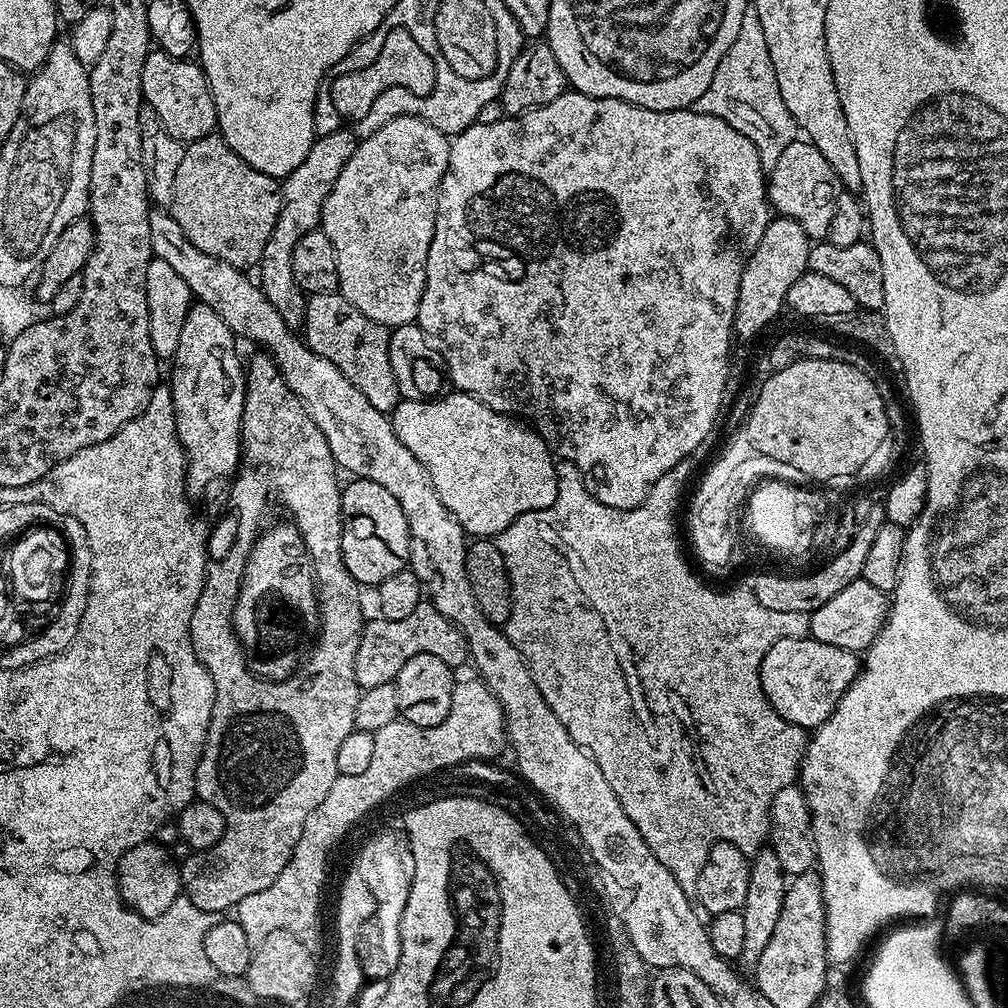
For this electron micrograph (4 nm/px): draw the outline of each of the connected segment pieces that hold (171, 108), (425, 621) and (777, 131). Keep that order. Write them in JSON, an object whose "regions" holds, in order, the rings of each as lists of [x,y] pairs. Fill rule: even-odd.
{"regions":[[[[163,50],[149,51],[146,66],[142,66],[142,94],[143,103],[152,107],[175,140],[191,142],[217,131],[216,107],[208,79],[199,63],[191,59],[171,56]]],[[[422,602],[406,618],[398,618],[397,620],[373,618],[365,623],[356,659],[356,677],[361,689],[393,683],[402,670],[402,666],[406,666],[406,662],[410,662],[410,658],[414,658],[414,654],[434,654],[434,658],[442,658],[442,662],[446,662],[448,667],[453,670],[459,669],[459,664],[463,660],[469,659],[468,643],[464,635],[460,633],[459,628],[454,627],[431,602]]],[[[750,6],[742,18],[742,30],[738,30],[738,38],[734,38],[734,46],[726,50],[726,58],[718,62],[718,70],[714,70],[714,79],[710,81],[706,94],[702,94],[691,109],[702,114],[714,114],[730,122],[738,134],[746,134],[746,138],[754,142],[766,170],[770,170],[774,162],[778,162],[782,150],[798,138],[796,120],[790,110],[786,110],[782,94],[778,94],[778,78],[770,62],[762,22],[758,22],[758,14]]]]}

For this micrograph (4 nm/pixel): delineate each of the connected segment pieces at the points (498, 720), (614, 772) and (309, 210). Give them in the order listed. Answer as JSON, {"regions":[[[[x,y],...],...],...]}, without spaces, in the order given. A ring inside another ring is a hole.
{"regions":[[[[479,678],[459,679],[453,685],[451,712],[440,725],[442,728],[414,726],[413,723],[398,718],[394,723],[382,726],[381,730],[373,733],[374,753],[369,769],[361,774],[337,776],[321,805],[306,818],[302,836],[308,836],[308,832],[316,832],[316,836],[320,836],[320,832],[324,832],[324,844],[328,844],[328,848],[334,852],[340,846],[342,838],[356,826],[354,818],[358,818],[364,810],[370,811],[374,802],[392,792],[402,780],[409,785],[416,778],[442,768],[456,768],[476,758],[492,758],[507,745],[504,712],[496,696]]],[[[691,459],[683,460],[678,462],[678,466],[674,466],[674,470],[662,474],[662,478],[654,482],[650,494],[637,508],[618,510],[610,506],[602,506],[602,502],[598,502],[590,494],[590,490],[586,490],[578,466],[574,466],[569,460],[560,460],[556,465],[558,498],[554,498],[554,502],[542,510],[522,514],[509,528],[498,533],[494,542],[506,562],[512,587],[512,609],[510,618],[502,626],[504,635],[524,655],[524,661],[532,671],[532,677],[542,698],[546,698],[546,702],[554,710],[562,726],[566,726],[572,741],[592,757],[593,762],[602,770],[602,774],[606,774],[606,782],[610,782],[630,822],[638,826],[654,858],[658,858],[658,862],[662,862],[662,866],[666,866],[666,870],[670,870],[670,874],[678,878],[678,886],[682,886],[686,898],[695,901],[698,874],[702,874],[702,866],[706,866],[706,854],[710,854],[710,846],[718,842],[730,842],[738,846],[738,850],[742,850],[744,856],[752,858],[765,845],[770,836],[768,810],[774,802],[774,794],[778,794],[782,786],[797,783],[800,764],[804,761],[804,751],[808,749],[810,736],[805,729],[786,722],[778,714],[778,710],[770,706],[762,690],[760,677],[762,658],[766,658],[766,650],[770,650],[774,642],[787,636],[807,637],[809,635],[809,613],[786,614],[783,610],[766,610],[766,606],[762,606],[762,602],[754,598],[751,587],[744,586],[744,588],[732,588],[729,592],[715,592],[714,589],[707,588],[692,573],[692,568],[688,565],[683,550],[680,549],[680,536],[676,533],[676,511],[680,508],[680,495],[684,492],[684,483],[692,472],[692,463]],[[624,680],[680,680],[680,684],[716,684],[716,680],[720,680],[720,684],[728,684],[728,680],[756,680],[756,688],[752,688],[748,696],[744,696],[744,688],[740,688],[740,692],[736,692],[736,688],[720,688],[720,692],[712,688],[712,692],[708,692],[712,700],[756,700],[756,728],[752,728],[748,720],[736,720],[736,716],[720,716],[720,712],[712,712],[712,716],[708,716],[708,712],[700,712],[700,716],[684,716],[684,712],[666,712],[664,708],[656,708],[656,712],[644,712],[641,705],[652,704],[652,699],[640,700],[640,696],[636,696],[636,700],[624,704],[624,692],[628,692],[628,688],[624,688]]],[[[339,128],[325,136],[317,136],[310,146],[310,154],[294,166],[290,175],[283,177],[280,197],[284,205],[278,214],[278,222],[274,230],[270,230],[270,242],[266,242],[266,250],[262,250],[262,258],[258,265],[258,283],[266,294],[270,306],[282,314],[288,327],[296,330],[304,322],[304,306],[306,294],[294,282],[294,246],[306,234],[320,228],[322,206],[334,190],[334,182],[338,182],[338,174],[342,174],[342,166],[350,162],[350,154],[354,154],[358,137],[351,128]]]]}

